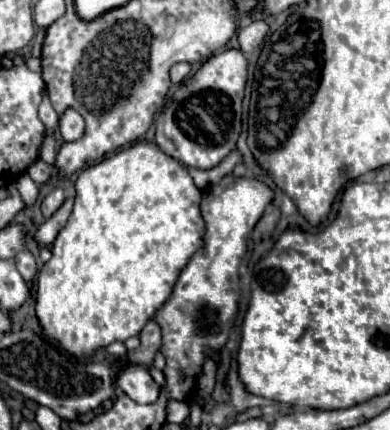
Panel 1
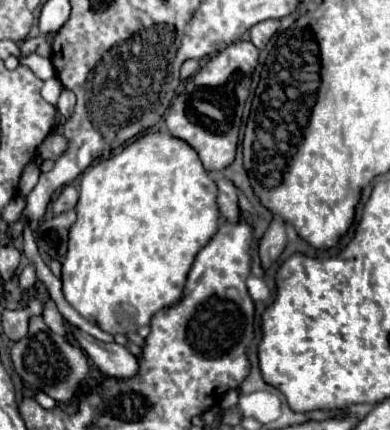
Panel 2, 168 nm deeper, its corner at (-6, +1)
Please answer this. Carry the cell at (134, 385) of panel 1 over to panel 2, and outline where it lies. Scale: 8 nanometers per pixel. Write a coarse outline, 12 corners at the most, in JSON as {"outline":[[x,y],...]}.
{"outline":[[79,328],[73,334],[103,374],[131,380],[139,360],[125,346],[103,344]]}

